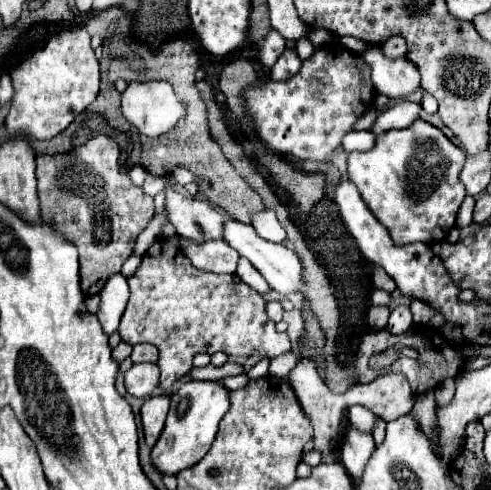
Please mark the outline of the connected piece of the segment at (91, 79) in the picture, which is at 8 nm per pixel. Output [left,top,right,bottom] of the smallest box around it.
[6,26,100,140]

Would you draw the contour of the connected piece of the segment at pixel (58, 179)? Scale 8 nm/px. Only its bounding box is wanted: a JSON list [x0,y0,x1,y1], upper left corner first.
[36,136,154,294]

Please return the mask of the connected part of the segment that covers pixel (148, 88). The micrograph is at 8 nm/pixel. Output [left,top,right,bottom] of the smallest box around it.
[122,82,186,136]

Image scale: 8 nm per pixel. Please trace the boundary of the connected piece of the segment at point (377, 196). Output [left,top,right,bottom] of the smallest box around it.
[348,118,466,244]

